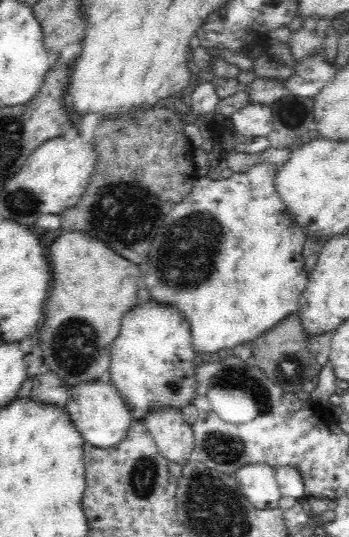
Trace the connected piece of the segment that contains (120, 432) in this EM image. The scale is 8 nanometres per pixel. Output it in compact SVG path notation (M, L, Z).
M97 378L84 382L71 385L71 389L68 390L69 400L65 408L69 412L69 417L87 443L101 449L113 447L125 439L136 414L131 412L129 404L123 400L111 378L107 381Z

